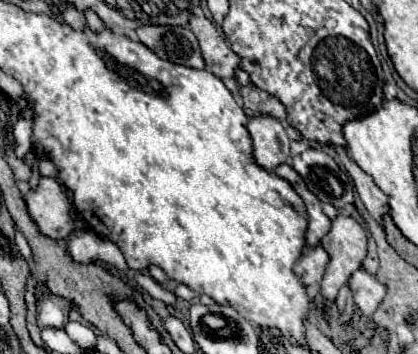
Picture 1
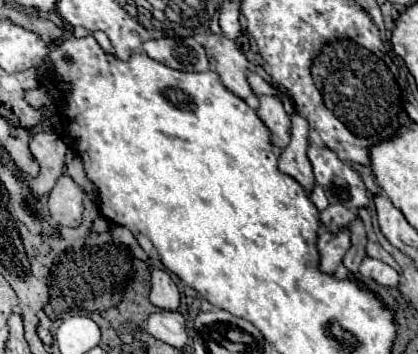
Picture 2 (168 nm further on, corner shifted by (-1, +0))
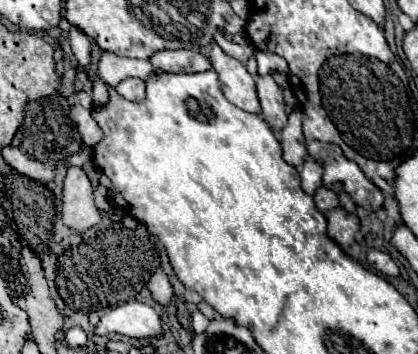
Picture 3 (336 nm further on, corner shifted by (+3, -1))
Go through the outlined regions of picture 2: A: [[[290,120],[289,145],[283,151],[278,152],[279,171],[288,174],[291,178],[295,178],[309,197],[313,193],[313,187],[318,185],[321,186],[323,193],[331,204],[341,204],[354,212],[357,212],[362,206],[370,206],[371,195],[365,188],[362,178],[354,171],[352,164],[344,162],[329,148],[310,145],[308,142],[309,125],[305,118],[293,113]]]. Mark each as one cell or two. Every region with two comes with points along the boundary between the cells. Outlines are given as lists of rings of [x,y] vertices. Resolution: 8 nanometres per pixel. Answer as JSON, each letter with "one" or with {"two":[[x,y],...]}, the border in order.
{"A":{"two":[[309,144],[306,149],[306,156],[310,161],[313,179],[316,184]]}}

